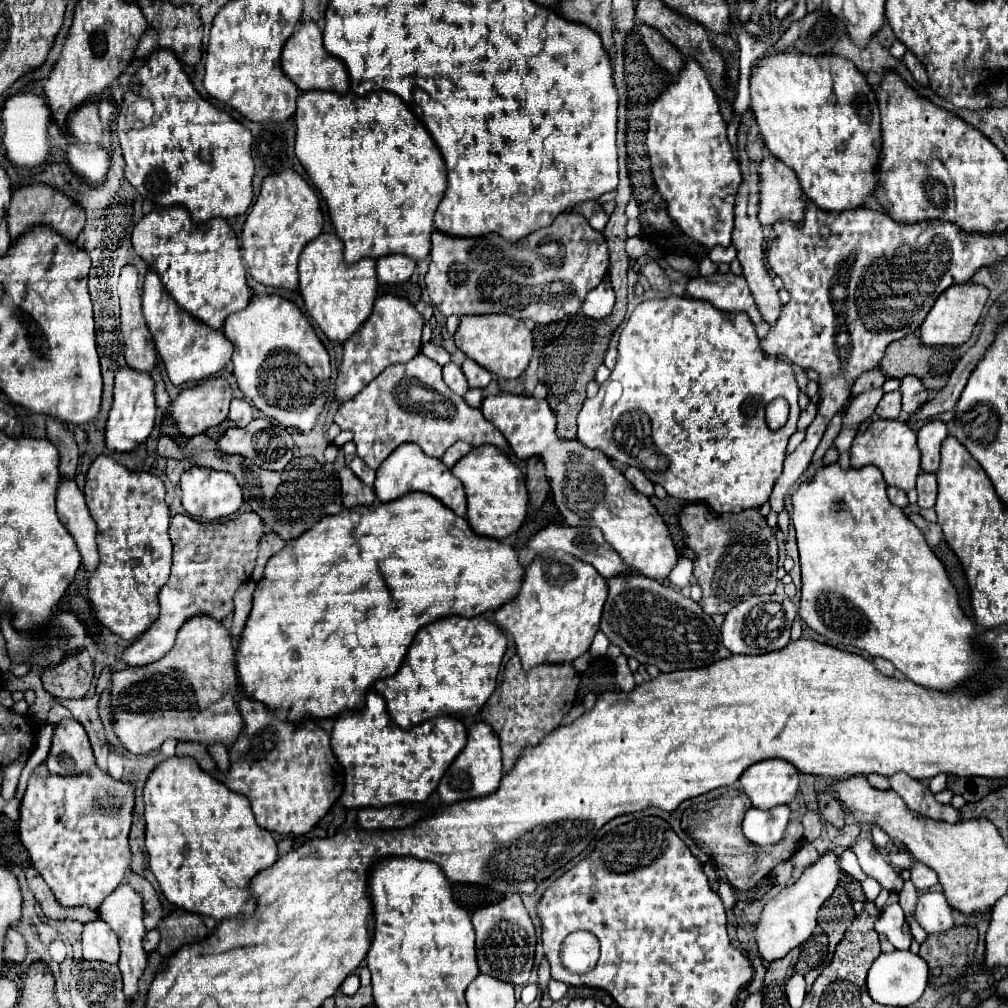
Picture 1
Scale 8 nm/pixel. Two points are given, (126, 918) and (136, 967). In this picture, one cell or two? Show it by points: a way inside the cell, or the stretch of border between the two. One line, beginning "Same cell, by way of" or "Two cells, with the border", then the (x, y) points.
Same cell, by way of (135, 952)

